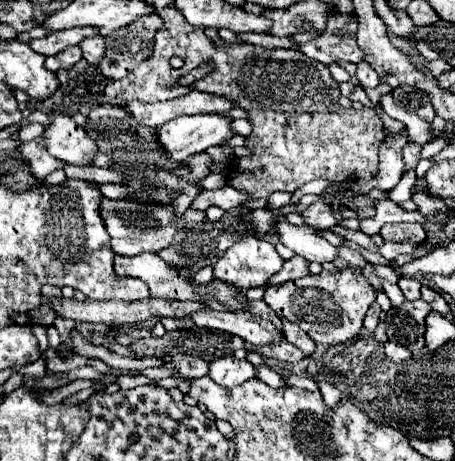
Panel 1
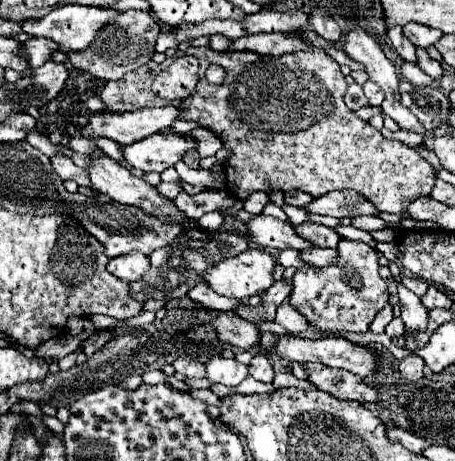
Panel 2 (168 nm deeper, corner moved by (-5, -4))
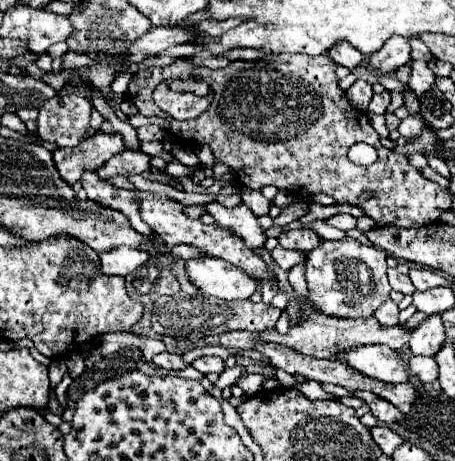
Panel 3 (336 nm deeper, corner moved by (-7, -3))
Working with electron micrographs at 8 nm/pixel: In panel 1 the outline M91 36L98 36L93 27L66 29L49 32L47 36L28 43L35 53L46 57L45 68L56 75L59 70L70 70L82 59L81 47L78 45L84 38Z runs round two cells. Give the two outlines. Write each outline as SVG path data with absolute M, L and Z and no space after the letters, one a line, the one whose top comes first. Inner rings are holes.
M93 27L66 29L59 32L49 32L47 36L39 38L39 40L31 40L28 43L35 53L48 57L61 52L61 50L71 45L79 45L84 38L91 36L98 36L96 29L93 29Z
M71 45L57 54L46 57L44 66L47 70L54 72L56 75L59 70L70 70L70 68L75 66L81 59L81 47Z

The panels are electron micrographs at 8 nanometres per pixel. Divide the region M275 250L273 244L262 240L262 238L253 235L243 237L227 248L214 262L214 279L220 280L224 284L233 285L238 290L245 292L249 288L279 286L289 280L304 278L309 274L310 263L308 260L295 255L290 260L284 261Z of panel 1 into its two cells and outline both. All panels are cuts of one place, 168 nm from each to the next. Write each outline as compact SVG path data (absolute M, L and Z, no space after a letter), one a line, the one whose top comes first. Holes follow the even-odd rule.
M246 236L227 248L213 265L213 276L224 284L233 285L245 292L249 288L266 287L269 279L277 275L283 267L284 260L275 251L275 246L256 236Z
M301 256L292 257L290 260L284 261L283 267L277 275L269 279L266 286L279 286L289 280L304 278L309 274L308 267L310 263Z

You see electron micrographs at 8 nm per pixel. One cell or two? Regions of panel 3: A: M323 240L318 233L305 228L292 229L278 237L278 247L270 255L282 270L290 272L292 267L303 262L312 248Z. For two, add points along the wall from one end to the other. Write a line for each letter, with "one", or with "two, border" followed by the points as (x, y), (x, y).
A: two, border (279, 245), (289, 249), (300, 250), (306, 254)

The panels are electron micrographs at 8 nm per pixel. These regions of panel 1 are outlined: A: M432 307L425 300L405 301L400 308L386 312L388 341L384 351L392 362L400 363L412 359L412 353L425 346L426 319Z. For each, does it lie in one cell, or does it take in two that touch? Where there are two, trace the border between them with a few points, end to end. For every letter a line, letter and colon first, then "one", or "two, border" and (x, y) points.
A: two, border (388, 341), (400, 343), (411, 351)

